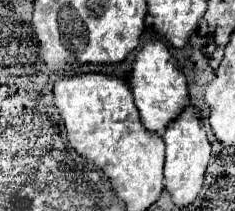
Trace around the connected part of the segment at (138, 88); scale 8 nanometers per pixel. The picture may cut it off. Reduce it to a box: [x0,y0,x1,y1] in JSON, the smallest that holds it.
[130,38,188,132]

